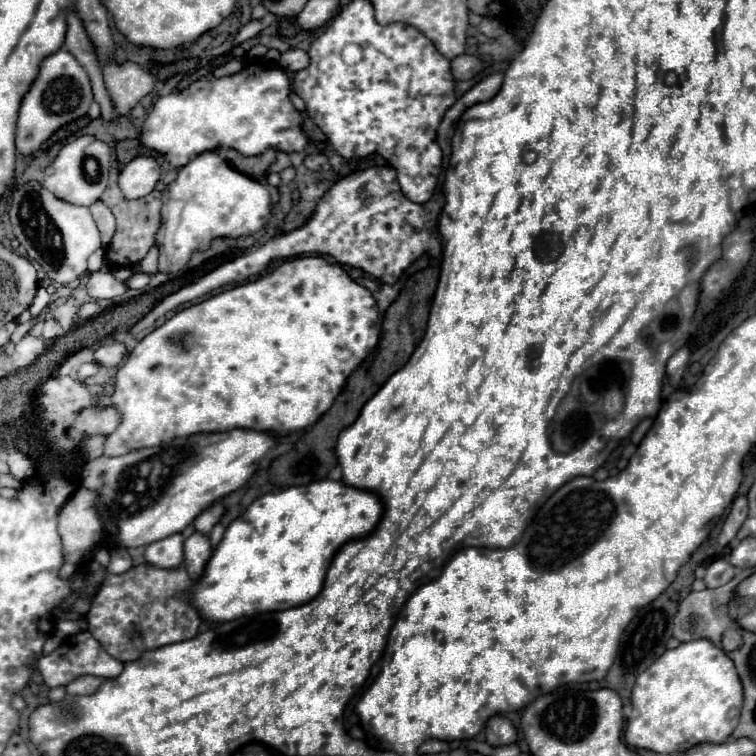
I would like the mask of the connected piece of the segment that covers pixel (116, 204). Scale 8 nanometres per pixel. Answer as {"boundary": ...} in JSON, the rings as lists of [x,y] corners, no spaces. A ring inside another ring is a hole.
{"boundary":[[[111,172],[109,178],[109,186],[107,190],[101,194],[101,200],[109,206],[109,210],[115,214],[117,218],[117,232],[115,238],[107,250],[107,262],[111,268],[119,268],[119,266],[133,266],[135,262],[143,260],[145,254],[149,252],[149,248],[155,242],[155,232],[159,230],[159,222],[161,222],[161,192],[153,190],[147,198],[139,198],[135,202],[127,202],[127,198],[123,198],[119,186],[117,186],[117,172]]]}

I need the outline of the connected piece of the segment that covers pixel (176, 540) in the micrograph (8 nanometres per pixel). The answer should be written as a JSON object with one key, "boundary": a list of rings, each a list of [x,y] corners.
{"boundary":[[[173,534],[147,546],[145,560],[155,568],[173,570],[183,564],[183,536]]]}

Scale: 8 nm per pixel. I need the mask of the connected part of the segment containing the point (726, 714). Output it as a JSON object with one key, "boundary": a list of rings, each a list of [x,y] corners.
{"boundary":[[[709,640],[683,642],[661,654],[637,676],[631,694],[635,716],[627,720],[625,742],[657,754],[683,754],[697,744],[723,744],[739,724],[743,686],[727,654]]]}

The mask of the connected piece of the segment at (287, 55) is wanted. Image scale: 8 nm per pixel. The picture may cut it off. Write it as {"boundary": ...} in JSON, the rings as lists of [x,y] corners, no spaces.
{"boundary":[[[287,50],[281,54],[281,68],[287,72],[297,72],[303,70],[309,64],[307,52],[303,50]]]}

